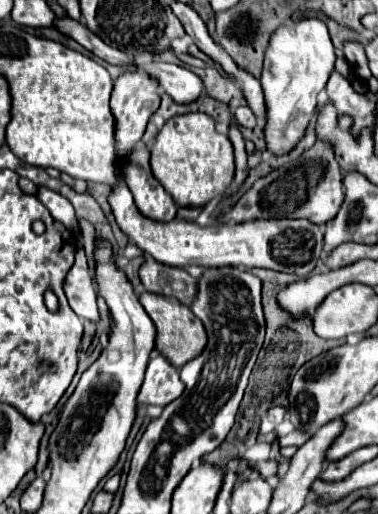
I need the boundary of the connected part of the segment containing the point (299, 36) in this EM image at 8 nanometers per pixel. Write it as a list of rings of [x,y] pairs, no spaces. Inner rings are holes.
[[[303,17],[293,21],[293,25],[281,25],[269,39],[265,51],[265,65],[261,75],[261,85],[267,101],[267,123],[265,141],[267,149],[275,155],[293,149],[305,135],[309,121],[313,119],[317,107],[317,95],[327,85],[327,77],[335,67],[333,43],[325,21],[317,17]]]

